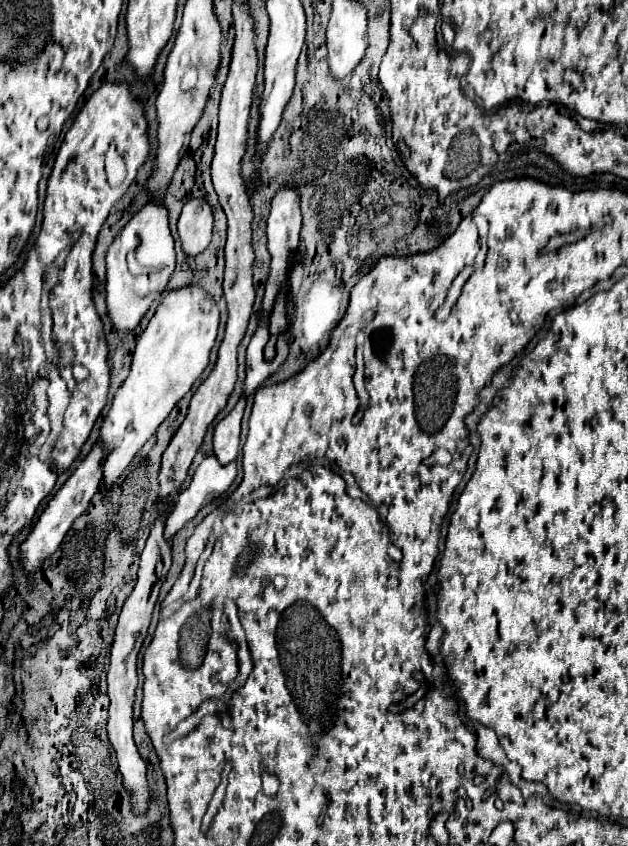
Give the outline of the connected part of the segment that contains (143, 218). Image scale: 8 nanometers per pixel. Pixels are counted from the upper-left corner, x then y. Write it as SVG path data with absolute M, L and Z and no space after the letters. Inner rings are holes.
M149 201L123 227L123 231L117 235L117 239L113 241L113 245L111 245L109 253L107 253L107 311L109 311L109 317L111 317L113 325L115 325L115 329L135 329L139 325L141 317L147 313L147 309L155 301L155 297L165 291L173 269L175 269L175 253L173 253L173 237L171 237L171 231L169 231L167 209L163 205L155 205L155 201ZM129 251L135 253L135 259L143 267L143 273L139 273L139 275L131 273L129 261L127 261Z

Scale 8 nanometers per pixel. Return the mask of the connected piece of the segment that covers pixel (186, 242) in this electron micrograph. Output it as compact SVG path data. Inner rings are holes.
M187 201L183 205L177 229L181 231L181 245L187 255L199 255L205 251L213 237L213 213L207 201Z

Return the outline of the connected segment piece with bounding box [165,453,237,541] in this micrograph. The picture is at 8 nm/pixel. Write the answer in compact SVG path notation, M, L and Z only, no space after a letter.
M207 455L203 463L195 469L191 485L177 495L171 511L165 517L165 539L171 541L175 533L191 521L201 507L209 505L217 495L225 493L237 477L235 463L219 465L215 455Z

